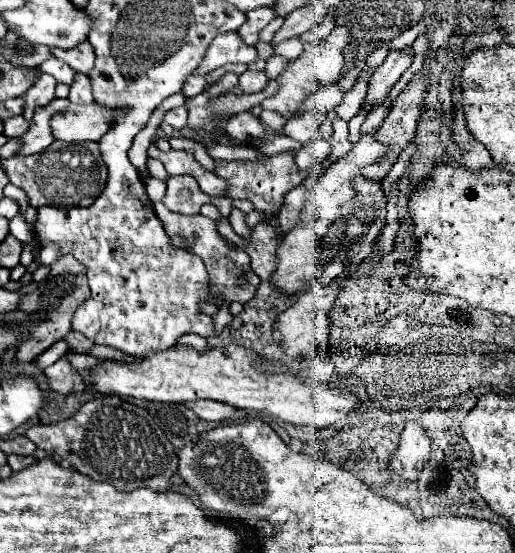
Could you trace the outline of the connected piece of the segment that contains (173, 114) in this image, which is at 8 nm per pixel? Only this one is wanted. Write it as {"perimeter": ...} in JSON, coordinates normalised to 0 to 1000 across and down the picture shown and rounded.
{"perimeter":[[[346,192],[338,199],[330,199],[322,210],[318,210],[318,224],[330,224],[338,231],[357,231],[361,228],[361,213],[365,213],[365,199],[361,192]]]}

